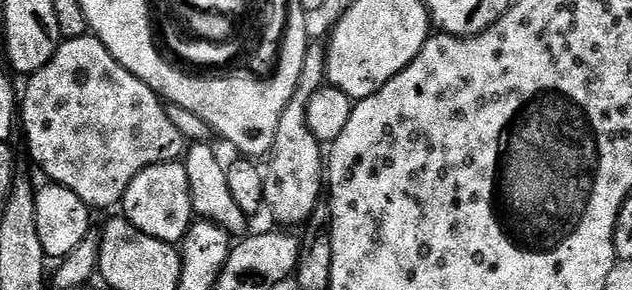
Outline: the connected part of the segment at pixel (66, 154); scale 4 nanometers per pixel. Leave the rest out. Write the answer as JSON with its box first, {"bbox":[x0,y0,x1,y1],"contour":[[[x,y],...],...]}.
{"bbox":[19,35,187,210],"contour":[[[86,35],[70,41],[62,40],[53,58],[26,81],[29,82],[26,83],[25,89],[23,85],[23,96],[19,101],[19,125],[22,130],[25,128],[25,141],[29,144],[29,153],[33,156],[34,163],[49,176],[46,178],[52,184],[62,185],[75,191],[75,195],[79,195],[79,199],[83,199],[83,203],[94,210],[109,209],[112,205],[120,206],[124,202],[127,187],[131,187],[131,183],[144,169],[152,165],[167,165],[176,162],[187,148],[185,137],[179,135],[175,123],[167,119],[167,111],[161,98],[151,91],[151,87],[147,87],[147,83],[143,83],[135,75],[131,75],[131,71],[124,69],[111,55],[111,51],[103,47],[103,43],[97,37]]]}

